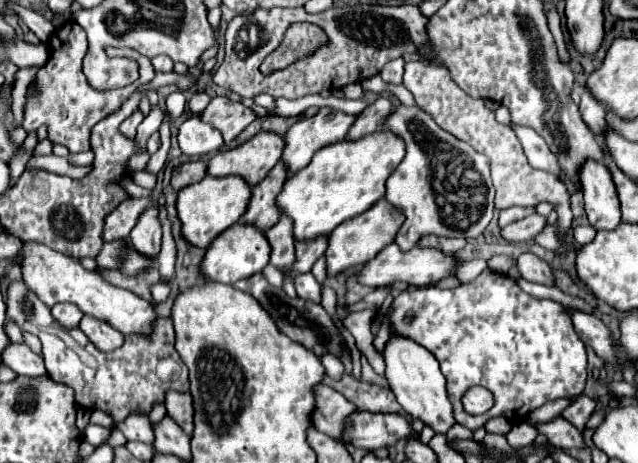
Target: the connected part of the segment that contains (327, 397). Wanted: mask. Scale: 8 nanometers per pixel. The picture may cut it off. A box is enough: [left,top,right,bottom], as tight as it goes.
[314,383,358,441]

